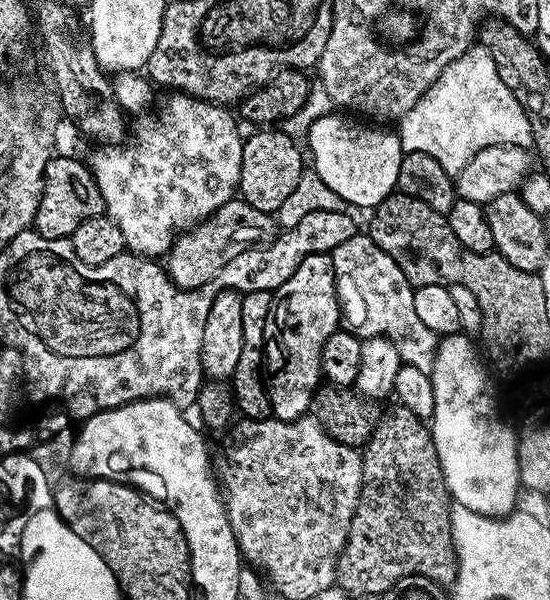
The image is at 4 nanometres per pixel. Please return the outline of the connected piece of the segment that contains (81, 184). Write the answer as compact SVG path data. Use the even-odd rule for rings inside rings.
M53 155L46 162L44 185L38 202L38 210L32 219L32 228L44 239L67 241L86 222L86 218L105 215L102 190L98 190L91 167L72 156Z

